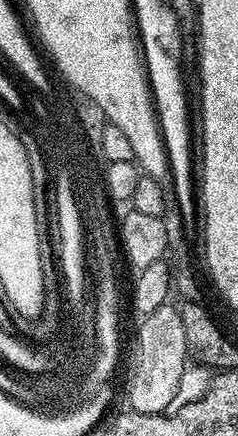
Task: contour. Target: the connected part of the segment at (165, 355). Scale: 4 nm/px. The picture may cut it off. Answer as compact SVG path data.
M170 302L161 304L153 313L142 316L143 324L135 335L135 376L127 387L130 410L146 415L162 415L177 397L181 373L189 366L189 352L185 341L185 325L179 307Z

